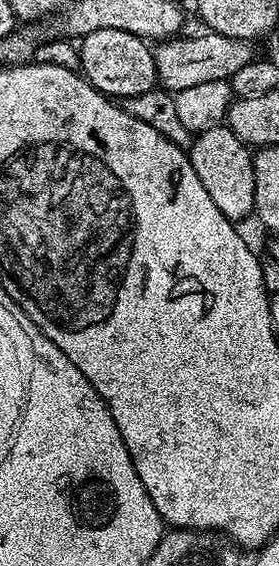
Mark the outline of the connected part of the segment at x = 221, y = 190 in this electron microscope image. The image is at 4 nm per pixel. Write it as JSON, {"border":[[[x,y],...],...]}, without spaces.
{"border":[[[221,123],[204,130],[193,138],[188,150],[192,171],[204,183],[204,191],[212,198],[212,203],[220,207],[227,219],[242,223],[254,212],[254,196],[256,195],[256,179],[252,175],[254,158],[251,150],[230,130],[229,124]]]}

